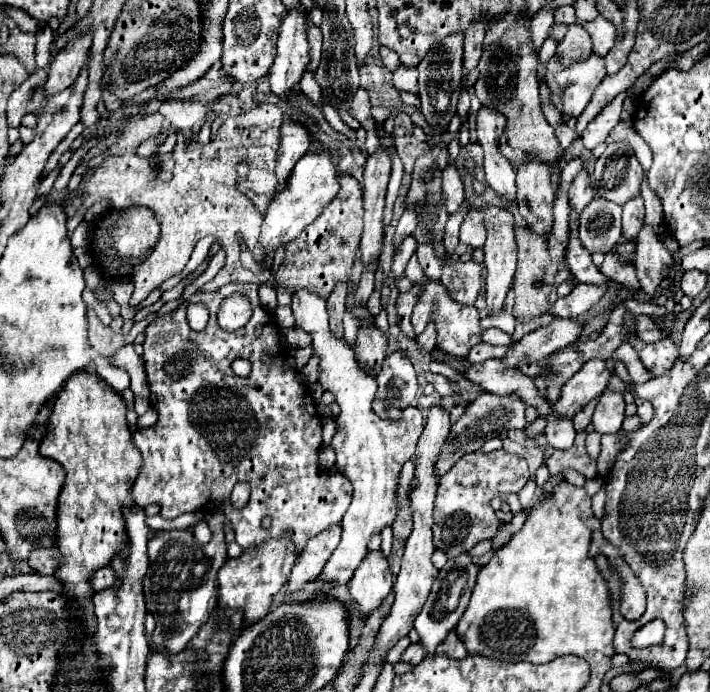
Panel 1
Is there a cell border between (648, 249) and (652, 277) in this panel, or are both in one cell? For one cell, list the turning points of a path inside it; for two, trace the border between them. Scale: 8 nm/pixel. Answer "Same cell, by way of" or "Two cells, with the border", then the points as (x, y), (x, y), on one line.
Same cell, by way of (648, 264)

